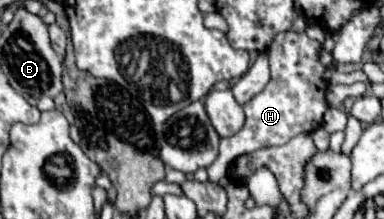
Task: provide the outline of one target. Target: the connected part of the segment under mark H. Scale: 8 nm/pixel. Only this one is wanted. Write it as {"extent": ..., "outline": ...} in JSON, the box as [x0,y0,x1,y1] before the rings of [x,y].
{"extent":[208,31,328,183],"outline":[[[286,31],[276,35],[268,47],[272,79],[264,91],[244,105],[244,113],[248,115],[244,127],[236,135],[220,139],[218,159],[208,167],[210,181],[218,183],[222,177],[226,177],[230,163],[244,153],[252,153],[270,145],[284,145],[298,133],[312,133],[314,129],[322,127],[322,117],[328,105],[324,79],[326,67],[320,63],[320,49],[322,45],[316,39],[310,39],[306,33]]]}

